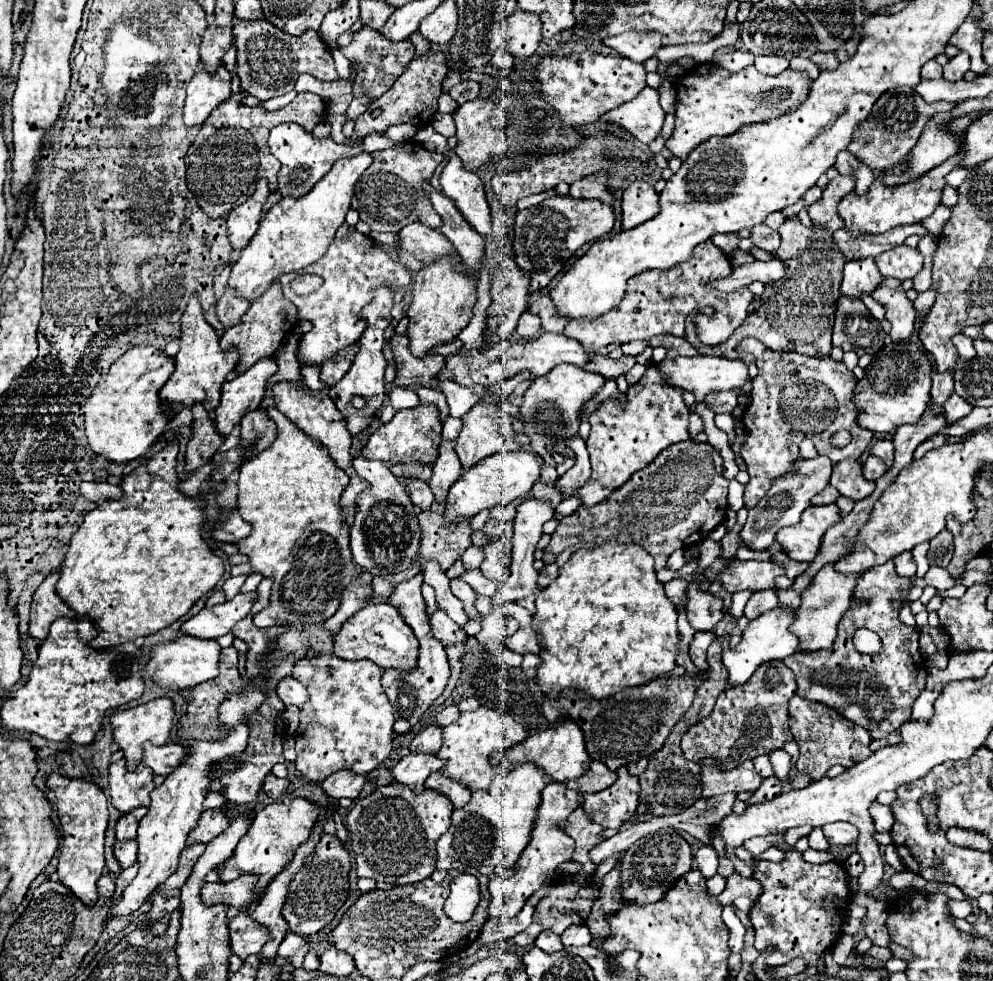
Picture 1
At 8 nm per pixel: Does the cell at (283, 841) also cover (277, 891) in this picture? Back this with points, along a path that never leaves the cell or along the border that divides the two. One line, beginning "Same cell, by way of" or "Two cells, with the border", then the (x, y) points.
Two cells, with the border (256, 903), (260, 902), (264, 891), (272, 882), (272, 879), (275, 879), (289, 865), (289, 862), (295, 855), (295, 850), (311, 837)

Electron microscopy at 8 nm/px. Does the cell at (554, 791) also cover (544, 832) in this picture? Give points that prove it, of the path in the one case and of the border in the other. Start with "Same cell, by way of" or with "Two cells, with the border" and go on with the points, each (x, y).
Same cell, by way of (547, 809)

